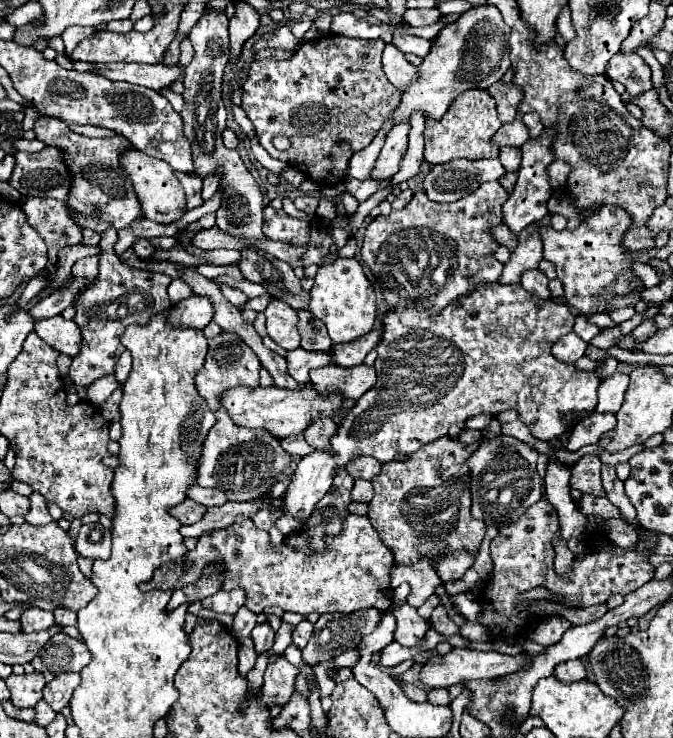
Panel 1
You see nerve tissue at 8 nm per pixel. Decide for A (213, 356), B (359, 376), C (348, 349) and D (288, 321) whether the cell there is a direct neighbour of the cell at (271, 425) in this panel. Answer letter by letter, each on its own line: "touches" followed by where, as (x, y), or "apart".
A: touches (235, 387)
B: touches (328, 392)
C: apart
D: apart

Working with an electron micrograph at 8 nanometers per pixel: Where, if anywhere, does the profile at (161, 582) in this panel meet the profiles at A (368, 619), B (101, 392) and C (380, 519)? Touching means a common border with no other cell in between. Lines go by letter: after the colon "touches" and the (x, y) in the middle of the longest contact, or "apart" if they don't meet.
A: touches (352, 611)
B: apart
C: touches (381, 538)

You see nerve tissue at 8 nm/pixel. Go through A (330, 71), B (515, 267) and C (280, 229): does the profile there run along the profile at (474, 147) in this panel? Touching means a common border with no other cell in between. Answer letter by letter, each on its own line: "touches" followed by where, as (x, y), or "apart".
A: apart
B: apart
C: apart

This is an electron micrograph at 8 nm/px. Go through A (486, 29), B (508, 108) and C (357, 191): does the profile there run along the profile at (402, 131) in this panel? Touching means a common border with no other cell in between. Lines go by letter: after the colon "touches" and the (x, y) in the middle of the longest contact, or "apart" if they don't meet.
A: touches (400, 121)
B: apart
C: touches (380, 179)

